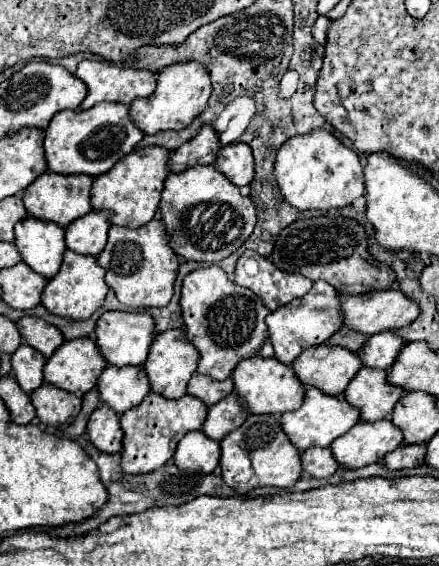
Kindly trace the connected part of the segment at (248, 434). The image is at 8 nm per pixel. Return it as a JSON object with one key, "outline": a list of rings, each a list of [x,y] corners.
{"outline":[[[248,415],[242,427],[238,427],[236,431],[232,431],[220,441],[222,479],[236,493],[244,495],[250,489],[266,487],[266,485],[292,487],[300,479],[300,473],[302,473],[300,451],[284,435],[280,417],[282,415]]]}

